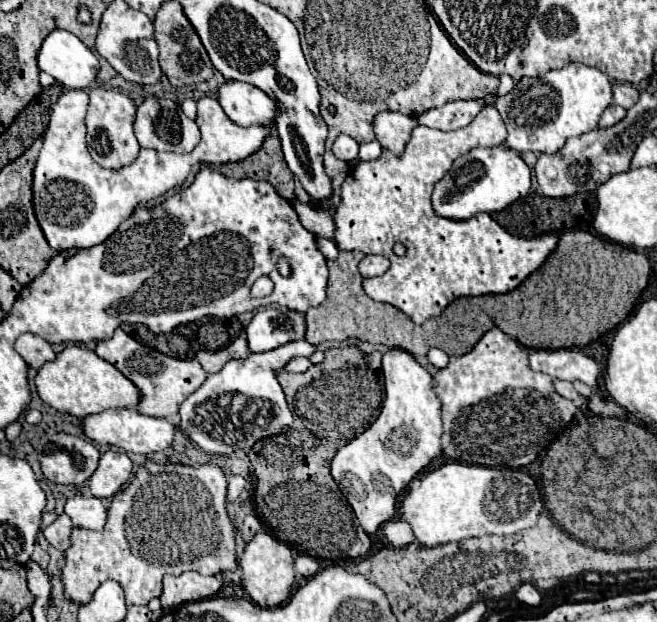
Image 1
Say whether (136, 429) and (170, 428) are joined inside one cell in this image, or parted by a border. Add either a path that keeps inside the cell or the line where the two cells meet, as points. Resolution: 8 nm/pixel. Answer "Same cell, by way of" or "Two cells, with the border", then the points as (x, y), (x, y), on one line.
Same cell, by way of (135, 426)

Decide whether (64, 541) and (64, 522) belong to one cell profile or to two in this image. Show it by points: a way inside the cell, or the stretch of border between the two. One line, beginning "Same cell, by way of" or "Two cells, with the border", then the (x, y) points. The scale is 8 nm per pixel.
Same cell, by way of (62, 532)

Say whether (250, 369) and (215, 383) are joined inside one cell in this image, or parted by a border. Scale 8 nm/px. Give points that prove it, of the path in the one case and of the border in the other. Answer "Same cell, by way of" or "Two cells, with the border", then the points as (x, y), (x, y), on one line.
Same cell, by way of (233, 385)

